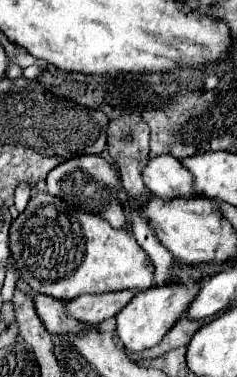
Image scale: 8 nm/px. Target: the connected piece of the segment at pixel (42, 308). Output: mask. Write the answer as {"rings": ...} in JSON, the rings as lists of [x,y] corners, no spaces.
{"rings":[[[36,295],[34,297],[34,305],[36,311],[40,315],[40,319],[44,321],[46,329],[50,335],[62,335],[62,333],[72,333],[72,335],[80,335],[98,327],[90,327],[90,325],[82,325],[80,321],[72,319],[66,315],[64,305],[48,295]]]}

